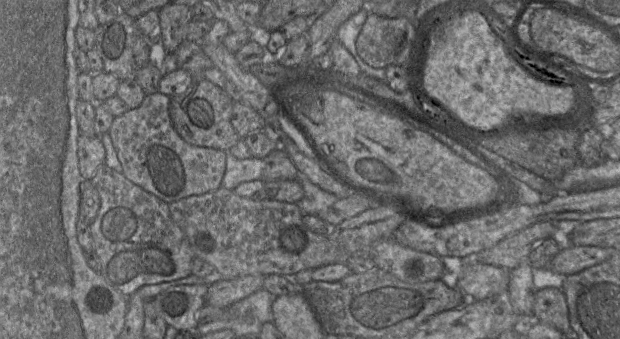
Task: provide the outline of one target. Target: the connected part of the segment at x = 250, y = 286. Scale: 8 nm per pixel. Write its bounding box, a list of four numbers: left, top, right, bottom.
[206,275,263,308]

